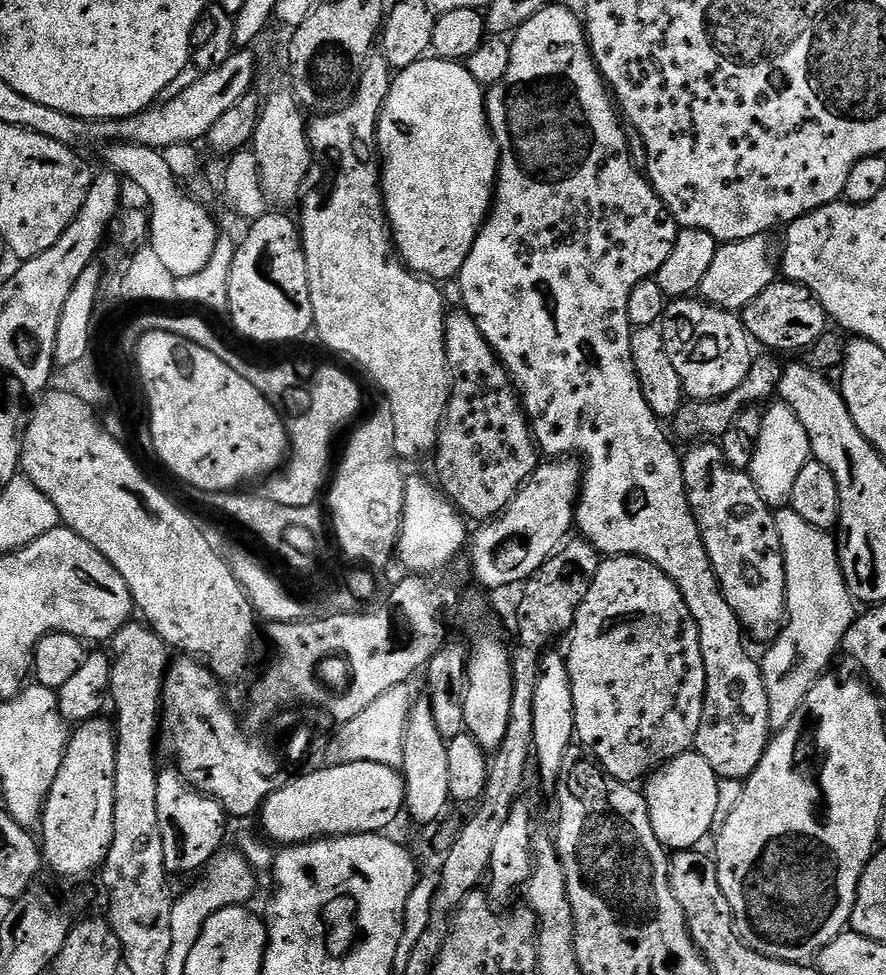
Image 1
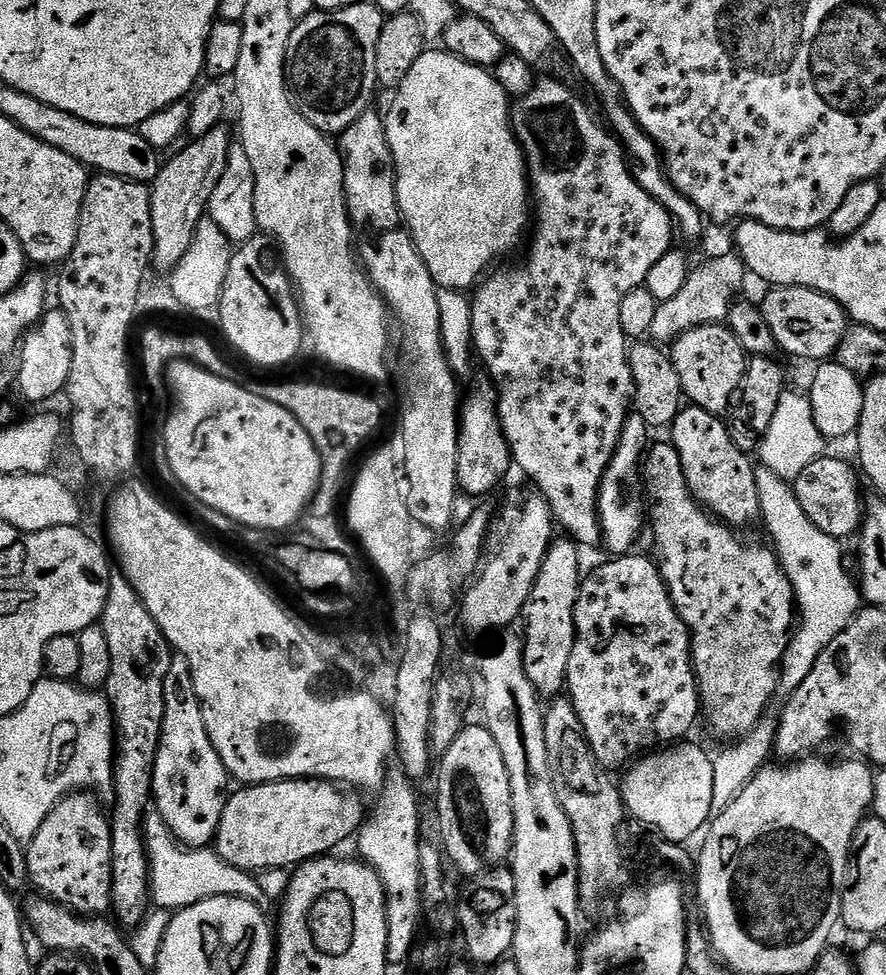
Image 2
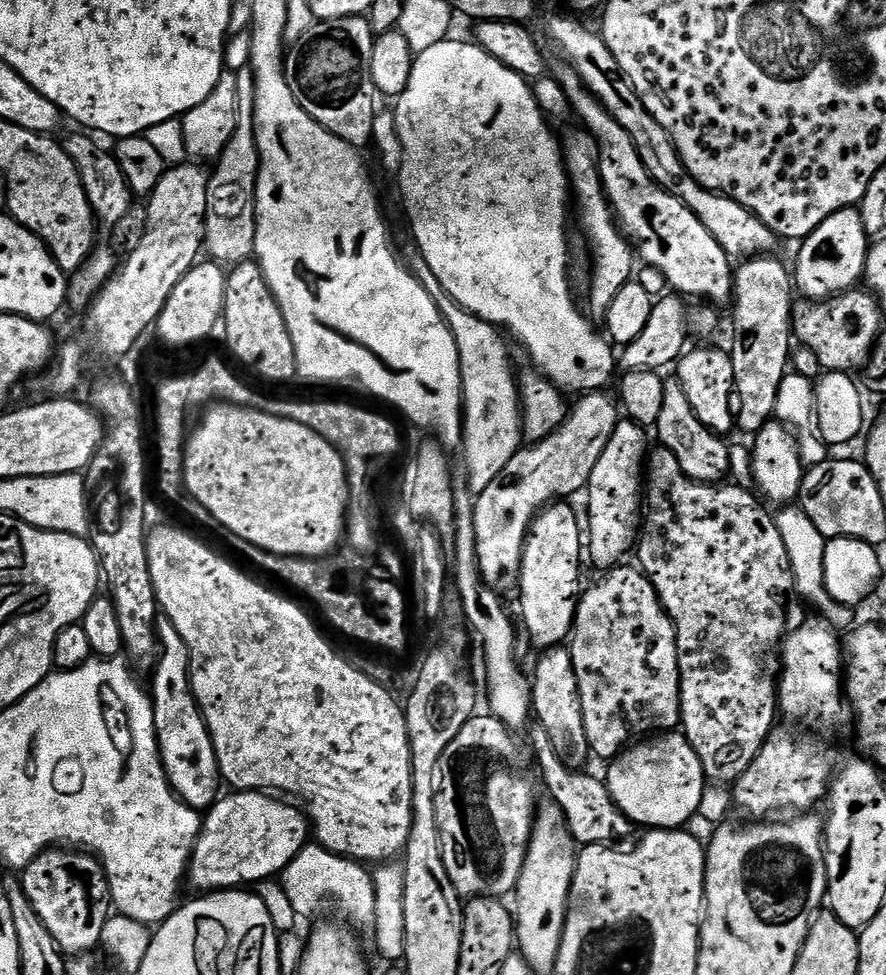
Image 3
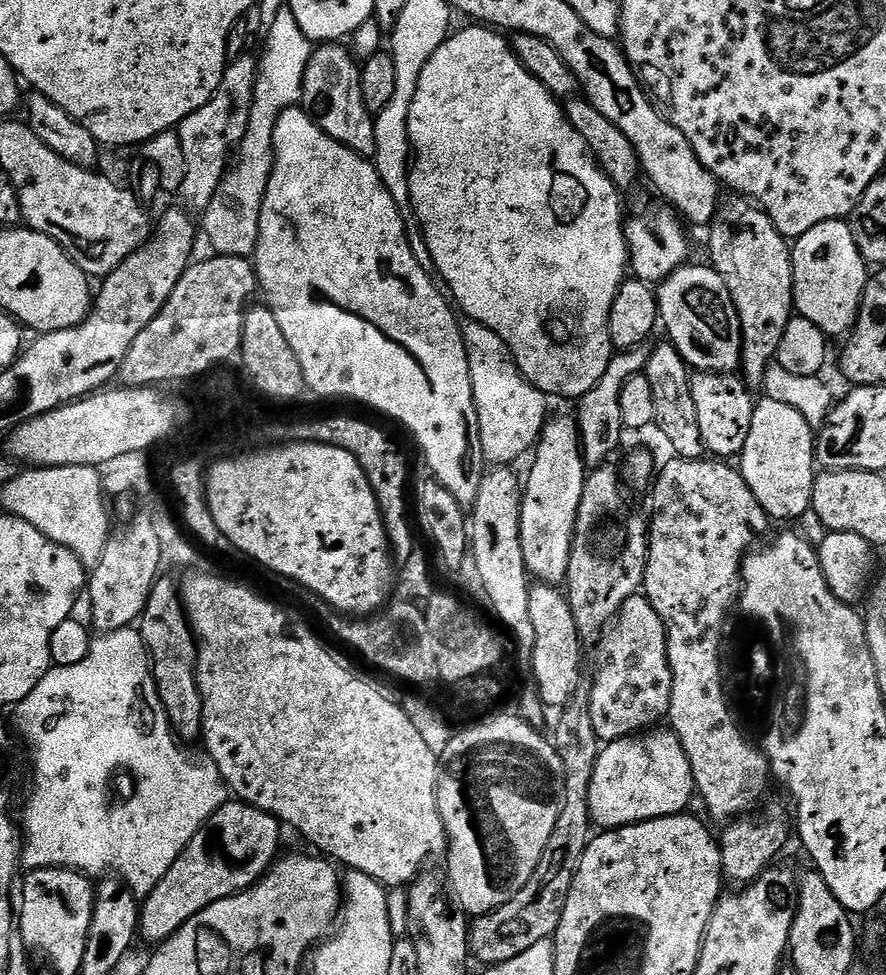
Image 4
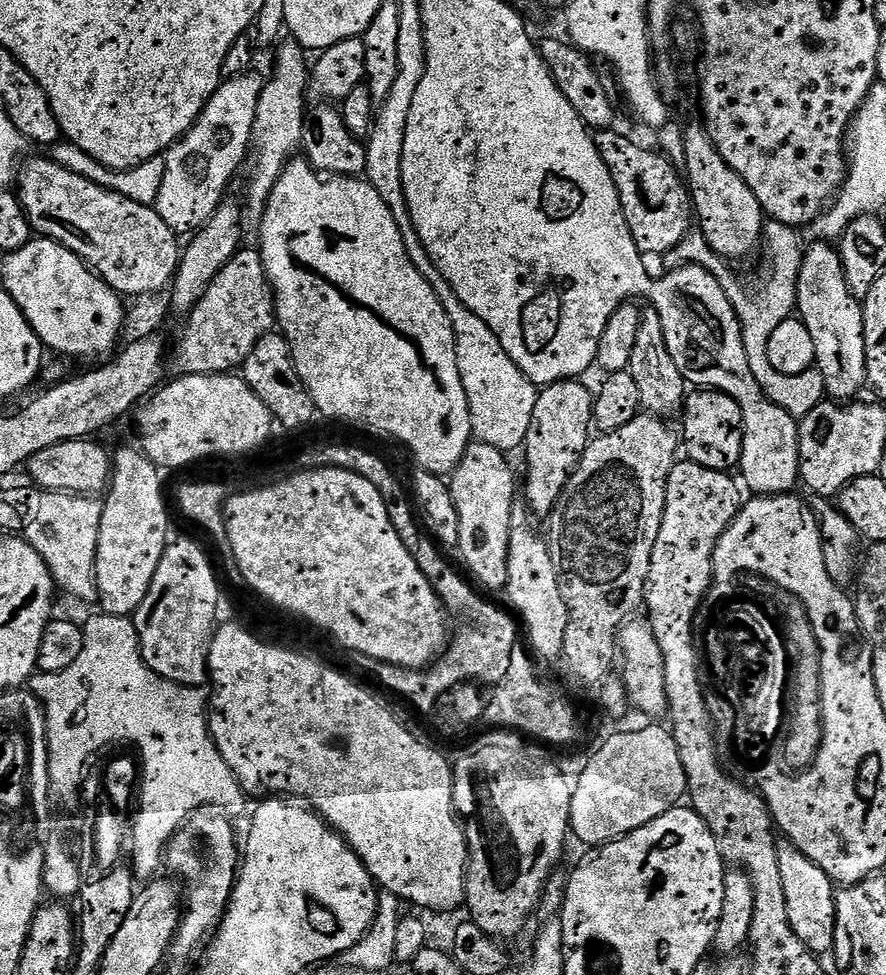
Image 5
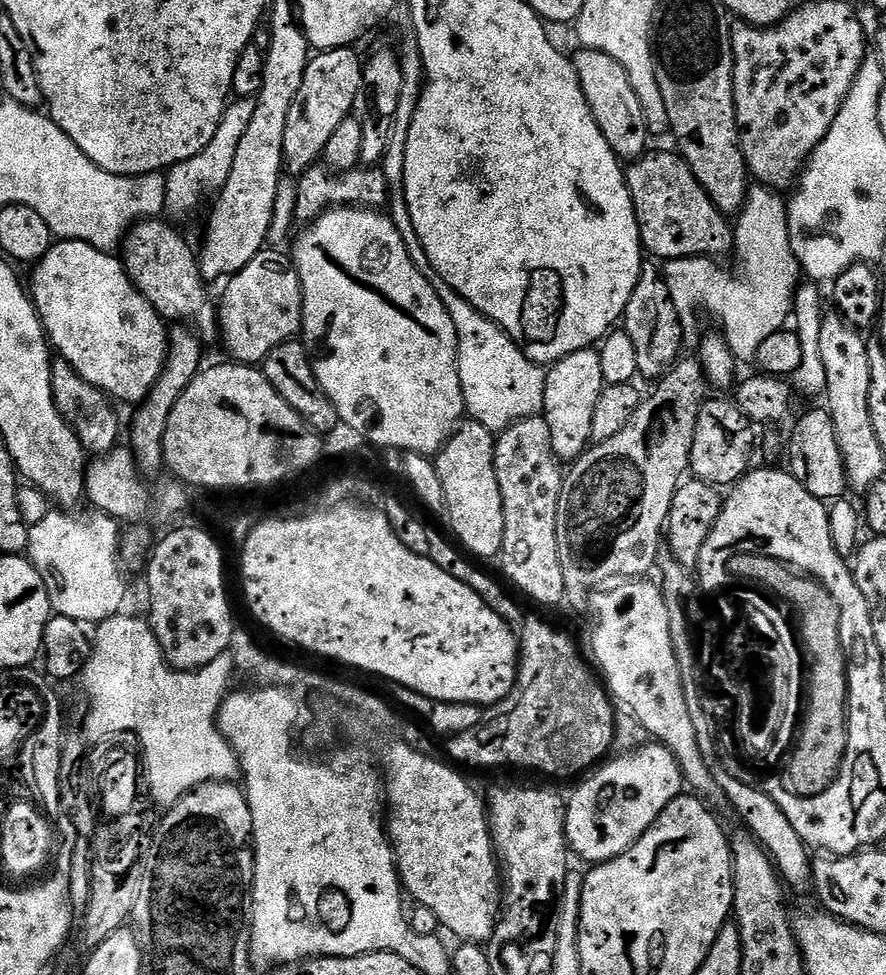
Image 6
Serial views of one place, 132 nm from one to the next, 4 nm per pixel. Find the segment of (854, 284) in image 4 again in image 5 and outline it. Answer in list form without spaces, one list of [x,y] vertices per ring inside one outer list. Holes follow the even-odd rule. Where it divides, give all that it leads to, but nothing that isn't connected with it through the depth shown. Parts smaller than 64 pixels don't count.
[[[827,241],[810,246],[805,249],[797,282],[796,312],[814,340],[815,367],[824,379],[825,393],[833,401],[852,402],[868,382],[863,305],[849,290],[839,251]]]

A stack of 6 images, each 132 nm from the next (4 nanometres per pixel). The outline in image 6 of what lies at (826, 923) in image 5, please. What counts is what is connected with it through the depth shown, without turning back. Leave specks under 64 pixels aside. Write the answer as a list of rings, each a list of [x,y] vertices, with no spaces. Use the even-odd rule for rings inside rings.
[[[662,546],[656,555],[656,568],[662,576],[660,589],[664,595],[664,601],[670,612],[670,632],[671,641],[674,642],[675,656],[678,658],[679,674],[682,678],[682,688],[686,699],[686,710],[690,710],[690,722],[694,722],[694,735],[698,737],[698,750],[702,750],[702,758],[706,758],[706,766],[712,768],[714,782],[722,786],[726,798],[730,798],[730,806],[735,815],[740,815],[740,820],[745,829],[751,832],[765,852],[772,858],[777,873],[786,881],[787,887],[808,888],[812,878],[813,857],[810,849],[804,843],[798,830],[790,826],[790,818],[782,814],[782,806],[774,802],[764,793],[763,787],[747,784],[744,780],[739,780],[732,772],[727,772],[720,765],[720,760],[716,757],[716,732],[712,729],[712,720],[708,717],[708,712],[704,709],[704,700],[700,694],[701,674],[694,670],[698,664],[698,652],[695,641],[691,635],[691,630],[687,627],[687,611],[684,608],[684,600],[687,600],[695,593],[696,581],[691,573],[674,558],[672,551],[666,546]],[[695,648],[695,650],[694,650]],[[809,855],[809,856],[808,856]],[[788,879],[788,882],[787,880]]]

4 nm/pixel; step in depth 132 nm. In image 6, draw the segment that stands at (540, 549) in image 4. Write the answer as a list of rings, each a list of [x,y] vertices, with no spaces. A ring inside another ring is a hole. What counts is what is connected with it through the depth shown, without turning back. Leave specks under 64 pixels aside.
[[[595,347],[583,348],[547,369],[544,378],[544,411],[546,426],[550,426],[550,442],[560,462],[575,462],[592,444],[594,406],[605,388],[602,362]]]

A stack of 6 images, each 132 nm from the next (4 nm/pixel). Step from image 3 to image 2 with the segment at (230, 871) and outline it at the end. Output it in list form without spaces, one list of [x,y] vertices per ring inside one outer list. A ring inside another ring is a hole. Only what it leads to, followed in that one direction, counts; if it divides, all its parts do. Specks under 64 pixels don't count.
[[[279,780],[273,784],[253,784],[233,791],[224,807],[222,822],[214,833],[214,851],[230,866],[247,873],[262,873],[268,868],[295,869],[307,860],[331,853],[343,840],[350,841],[366,820],[364,804],[357,793],[326,780]]]

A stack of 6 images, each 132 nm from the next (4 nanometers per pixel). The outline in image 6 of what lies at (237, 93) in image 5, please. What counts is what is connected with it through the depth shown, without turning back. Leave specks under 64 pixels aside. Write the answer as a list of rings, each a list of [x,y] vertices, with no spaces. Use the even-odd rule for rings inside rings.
[[[238,98],[229,103],[223,114],[222,122],[219,123],[218,131],[210,140],[209,146],[199,152],[192,159],[178,163],[167,171],[165,180],[167,182],[165,211],[178,216],[192,211],[206,195],[213,195],[223,188],[226,180],[233,169],[235,151],[242,142],[242,135],[246,134],[247,125],[254,114],[255,99]]]

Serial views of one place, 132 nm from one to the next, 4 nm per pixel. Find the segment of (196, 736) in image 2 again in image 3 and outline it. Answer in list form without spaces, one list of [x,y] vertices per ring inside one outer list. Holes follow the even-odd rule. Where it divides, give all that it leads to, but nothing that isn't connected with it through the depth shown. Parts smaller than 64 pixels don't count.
[[[167,618],[157,619],[156,639],[158,659],[150,676],[150,695],[160,760],[164,763],[170,786],[180,799],[194,809],[207,810],[221,795],[222,777],[208,727],[192,693],[192,679],[188,677],[188,647]]]

